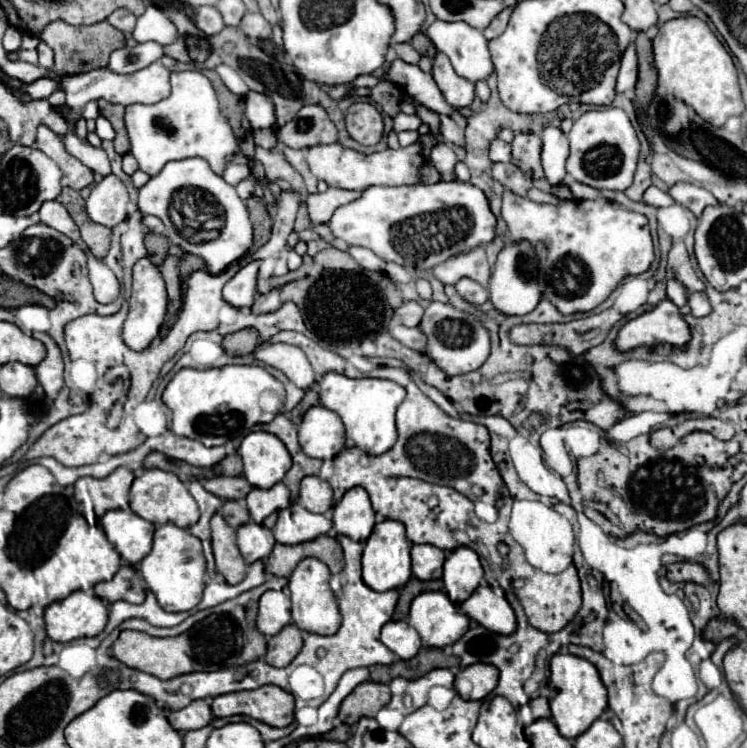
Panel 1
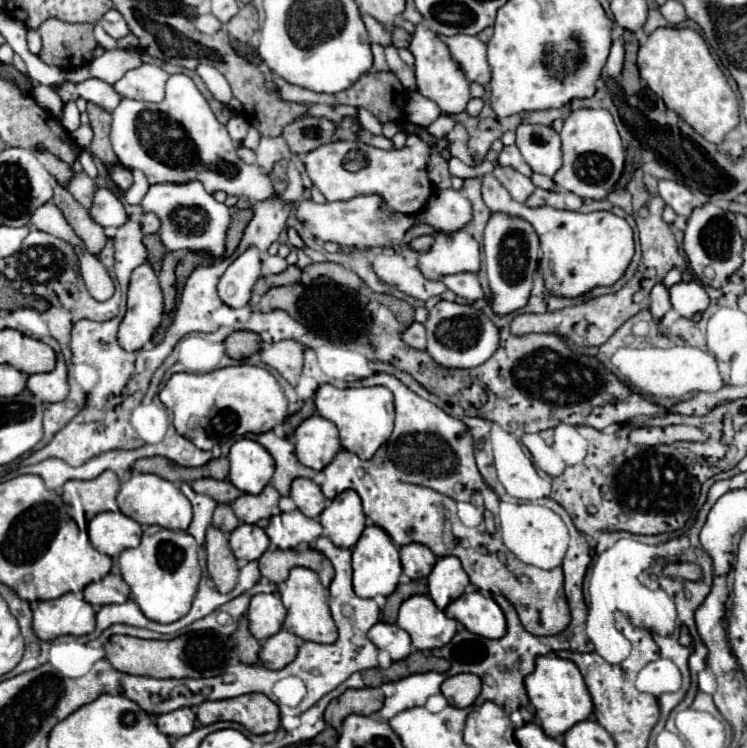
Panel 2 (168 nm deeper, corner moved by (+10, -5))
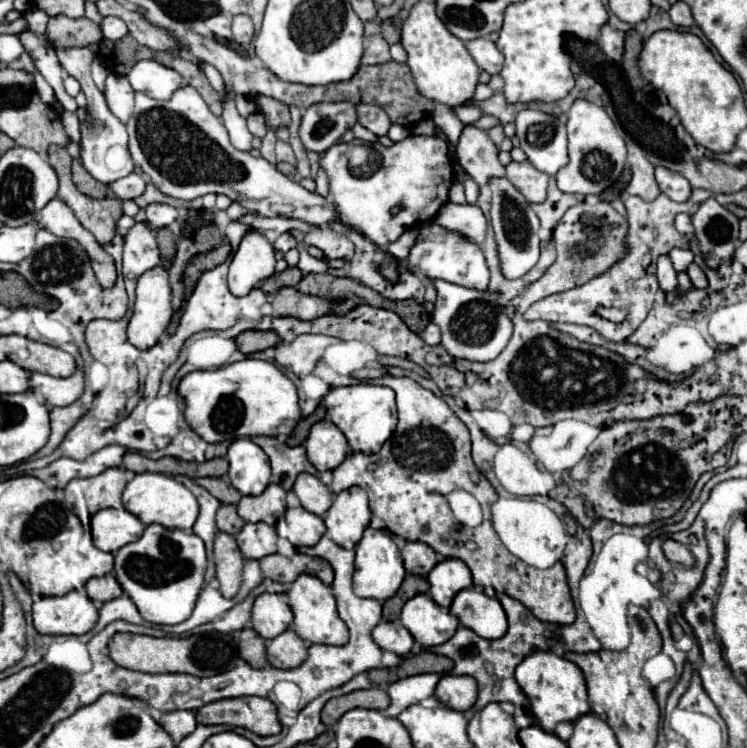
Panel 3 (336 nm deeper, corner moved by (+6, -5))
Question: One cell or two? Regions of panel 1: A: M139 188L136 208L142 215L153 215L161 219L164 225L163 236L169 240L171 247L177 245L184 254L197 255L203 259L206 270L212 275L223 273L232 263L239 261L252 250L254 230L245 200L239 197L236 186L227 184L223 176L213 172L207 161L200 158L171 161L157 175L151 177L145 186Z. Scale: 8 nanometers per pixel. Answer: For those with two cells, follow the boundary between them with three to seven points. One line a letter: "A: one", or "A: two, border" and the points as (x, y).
A: one

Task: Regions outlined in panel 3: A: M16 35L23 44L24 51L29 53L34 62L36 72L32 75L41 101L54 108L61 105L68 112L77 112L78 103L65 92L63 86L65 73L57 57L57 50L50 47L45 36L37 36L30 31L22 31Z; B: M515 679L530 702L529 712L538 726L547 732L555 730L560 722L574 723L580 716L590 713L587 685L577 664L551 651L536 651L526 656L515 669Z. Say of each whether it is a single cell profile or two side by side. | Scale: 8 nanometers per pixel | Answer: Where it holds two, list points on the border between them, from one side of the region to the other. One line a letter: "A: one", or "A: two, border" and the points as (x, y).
A: two, border (36, 72), (52, 87), (58, 104)
B: one

